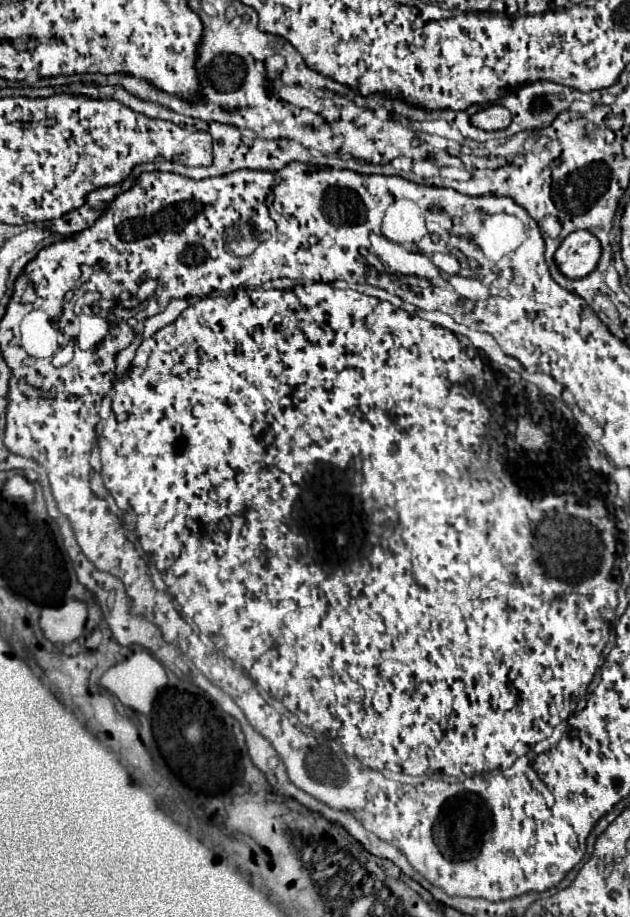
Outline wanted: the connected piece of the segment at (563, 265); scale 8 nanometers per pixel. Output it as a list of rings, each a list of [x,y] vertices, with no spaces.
[[[589,230],[571,232],[555,252],[555,264],[567,278],[585,278],[597,268],[601,244]]]

